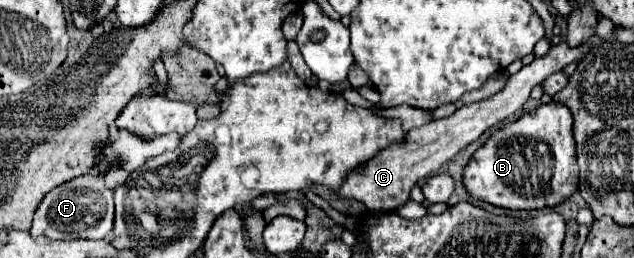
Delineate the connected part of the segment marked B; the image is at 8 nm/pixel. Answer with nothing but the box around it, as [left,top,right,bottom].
[463,102,579,210]

